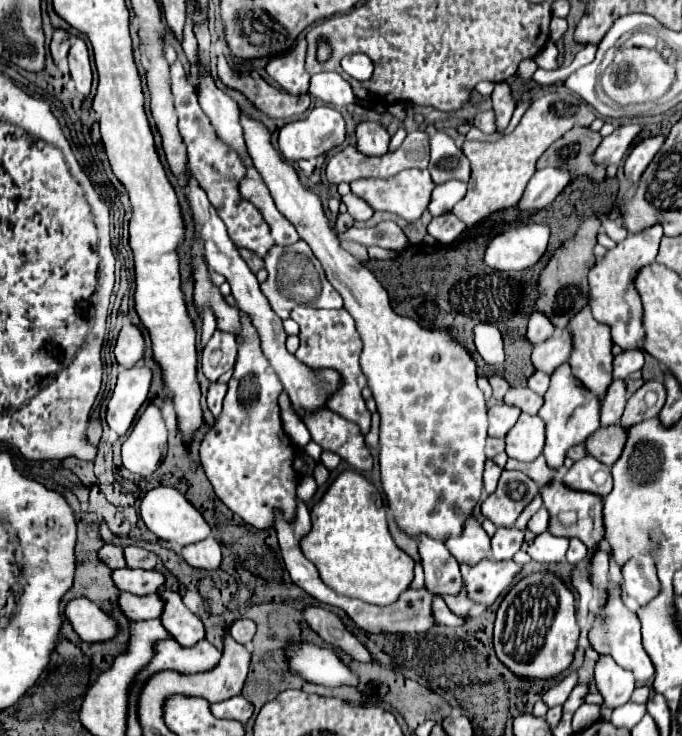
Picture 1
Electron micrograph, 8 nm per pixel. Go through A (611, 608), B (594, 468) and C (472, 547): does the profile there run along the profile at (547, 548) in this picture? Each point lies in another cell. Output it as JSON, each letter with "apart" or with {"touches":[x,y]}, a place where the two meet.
{"A":"apart","B":"apart","C":"apart"}

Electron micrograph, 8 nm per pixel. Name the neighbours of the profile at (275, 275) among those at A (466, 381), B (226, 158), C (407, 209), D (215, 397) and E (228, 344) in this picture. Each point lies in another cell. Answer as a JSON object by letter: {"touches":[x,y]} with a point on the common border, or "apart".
{"A":{"touches":[323,270]},"B":{"touches":[267,249]},"C":"apart","D":"apart","E":"apart"}

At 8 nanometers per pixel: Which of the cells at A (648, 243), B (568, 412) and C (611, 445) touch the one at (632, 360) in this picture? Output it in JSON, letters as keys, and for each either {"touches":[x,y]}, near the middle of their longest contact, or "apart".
{"A":{"touches":[632,348]},"B":"apart","C":"apart"}

